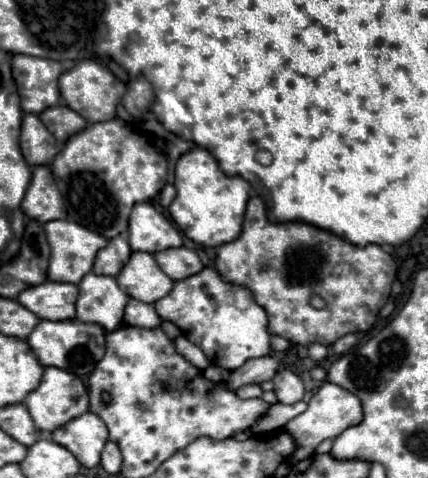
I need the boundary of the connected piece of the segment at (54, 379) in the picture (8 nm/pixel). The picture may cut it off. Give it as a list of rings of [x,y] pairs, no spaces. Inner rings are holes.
[[[45,368],[41,386],[27,396],[25,406],[31,412],[31,418],[35,420],[35,428],[39,428],[39,432],[51,434],[63,428],[63,424],[89,412],[89,390],[81,382],[81,378],[77,378],[75,374],[65,372],[61,368]]]

